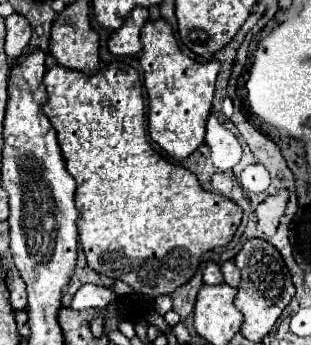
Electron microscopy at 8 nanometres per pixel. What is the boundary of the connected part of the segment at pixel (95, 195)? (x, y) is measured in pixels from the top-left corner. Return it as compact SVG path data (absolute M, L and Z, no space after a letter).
M112 62L106 66L106 70L102 70L98 76L94 78L88 78L76 70L68 70L64 66L50 66L44 74L44 86L46 86L46 94L48 94L48 100L42 104L42 112L48 116L50 124L54 126L56 134L58 134L58 144L60 144L60 150L62 150L62 156L64 156L64 162L66 162L66 170L74 176L76 180L76 208L80 210L80 218L78 218L78 232L80 232L80 246L86 254L86 260L88 260L88 266L92 270L96 270L98 274L104 274L112 280L122 280L126 282L130 288L134 288L136 292L140 294L146 294L150 298L156 298L156 296L162 296L162 294L172 294L176 288L180 288L182 284L186 284L194 272L198 270L198 264L200 264L200 258L204 252L216 248L216 246L224 246L232 240L240 220L242 220L242 210L226 196L220 196L220 194L212 194L212 192L206 192L196 176L182 168L182 166L174 166L170 164L168 160L162 158L159 153L150 146L150 142L146 140L146 130L144 130L144 98L142 98L142 82L140 82L140 76L134 68L130 66L124 66L124 64L118 64L118 62Z

